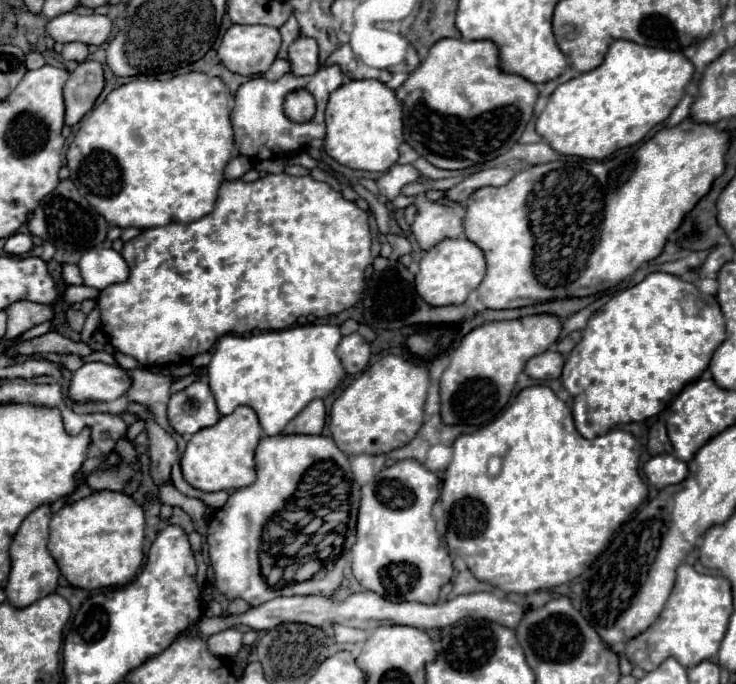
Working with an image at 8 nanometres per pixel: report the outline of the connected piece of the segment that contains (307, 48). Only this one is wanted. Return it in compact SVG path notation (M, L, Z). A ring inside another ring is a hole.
M300 36L298 40L294 40L292 46L290 46L288 62L290 62L290 68L292 68L294 76L316 74L320 70L316 40L306 38L306 36Z

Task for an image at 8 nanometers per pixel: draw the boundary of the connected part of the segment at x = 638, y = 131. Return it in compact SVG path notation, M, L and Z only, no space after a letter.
M614 40L604 62L574 80L560 84L550 96L546 108L536 120L536 132L562 156L580 156L590 160L604 160L616 150L634 146L658 124L662 124L682 100L688 82L692 80L694 66L684 54L668 52L662 48L648 48L630 40Z

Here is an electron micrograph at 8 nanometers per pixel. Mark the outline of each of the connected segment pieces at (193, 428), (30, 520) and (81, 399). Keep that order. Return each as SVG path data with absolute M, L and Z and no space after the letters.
M194 382L168 402L168 422L178 434L196 434L220 420L214 396L206 382Z
M42 504L38 506L34 512L30 512L24 522L20 524L12 546L10 546L10 558L12 558L12 572L6 584L6 596L10 604L16 606L28 606L48 594L52 594L58 588L58 578L60 578L60 570L54 562L54 558L50 556L46 542L48 542L48 522L52 518L52 506L50 504Z
M90 362L72 374L68 396L78 404L110 402L126 394L132 380L120 366Z

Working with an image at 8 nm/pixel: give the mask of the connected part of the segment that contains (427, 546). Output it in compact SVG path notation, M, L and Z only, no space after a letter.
M438 444L430 448L424 464L412 458L400 460L380 470L370 484L362 486L356 544L350 552L354 578L366 590L390 602L436 604L440 588L454 574L452 560L440 546L436 520L432 516L432 506L440 496L440 478L436 474L448 468L450 458L452 448Z

